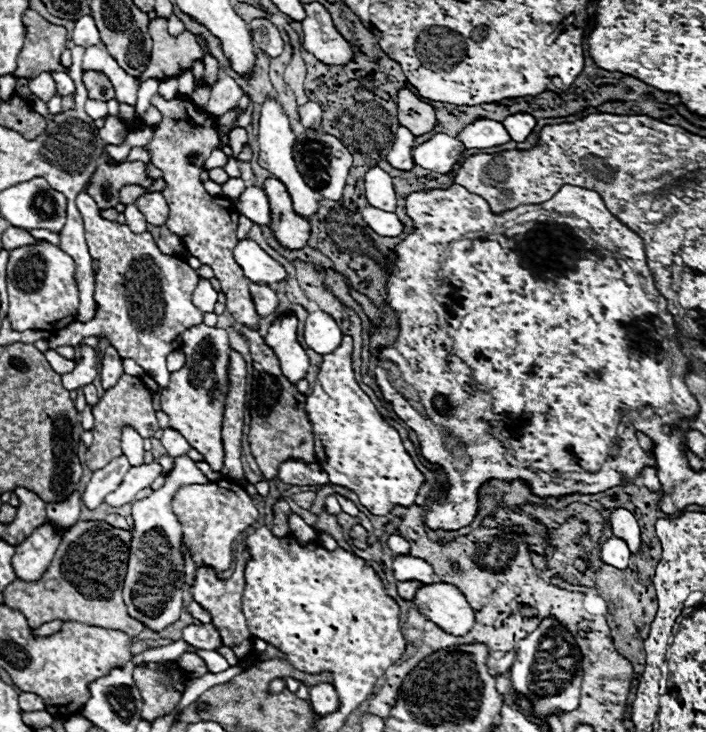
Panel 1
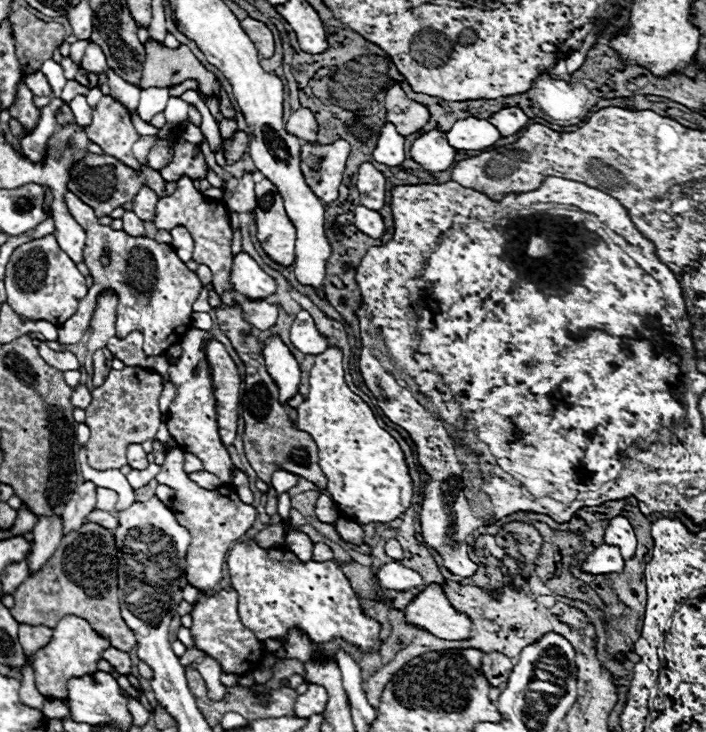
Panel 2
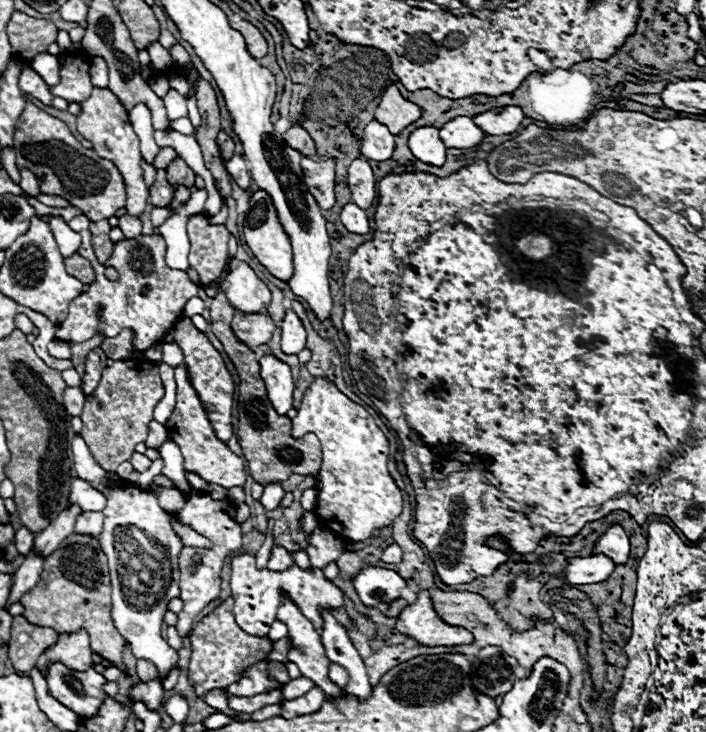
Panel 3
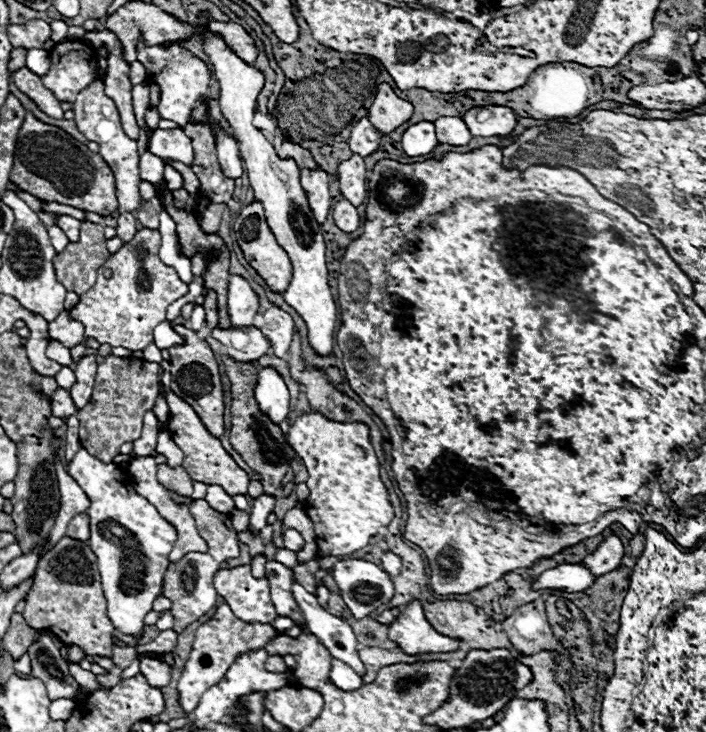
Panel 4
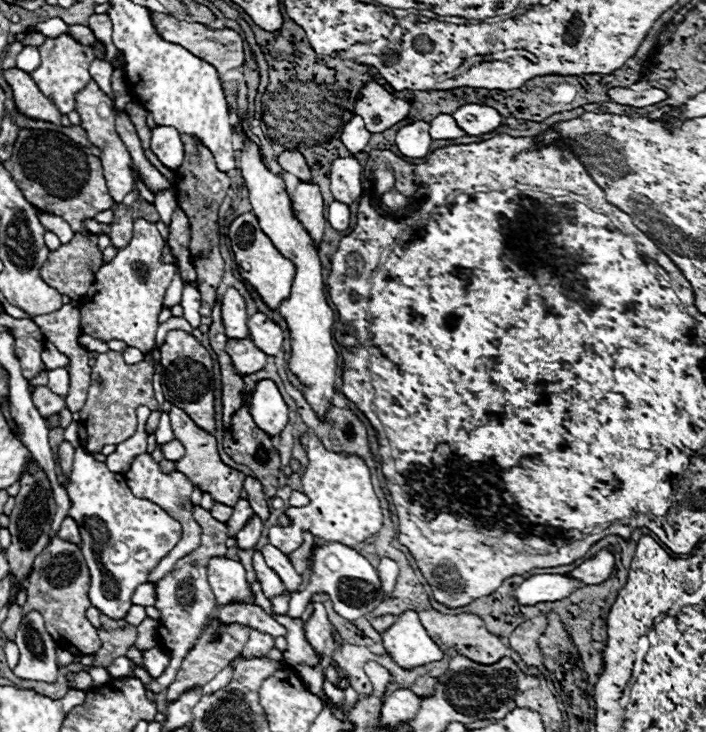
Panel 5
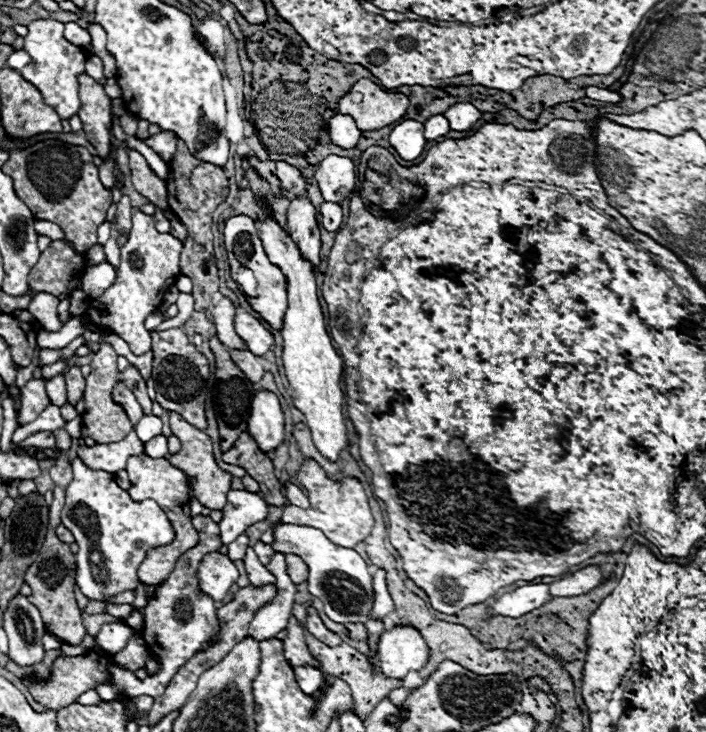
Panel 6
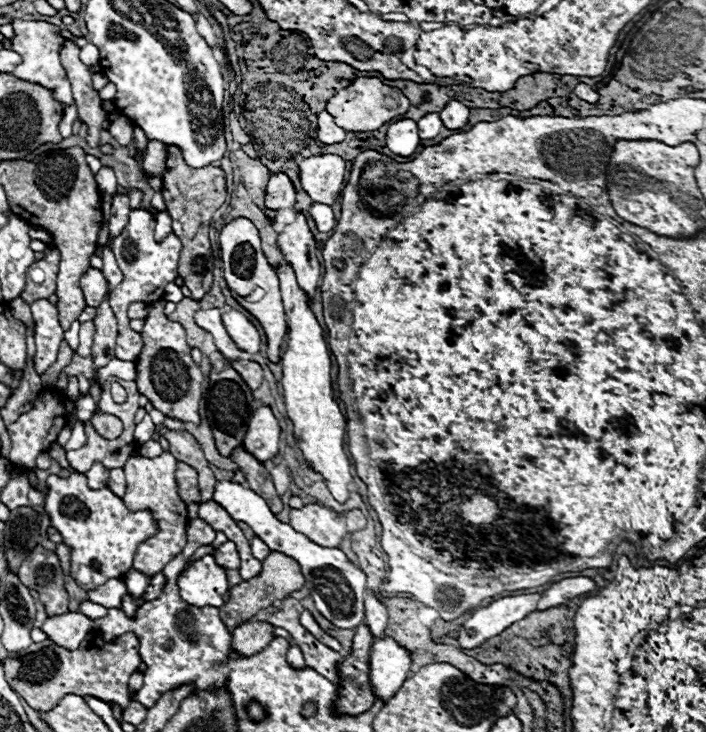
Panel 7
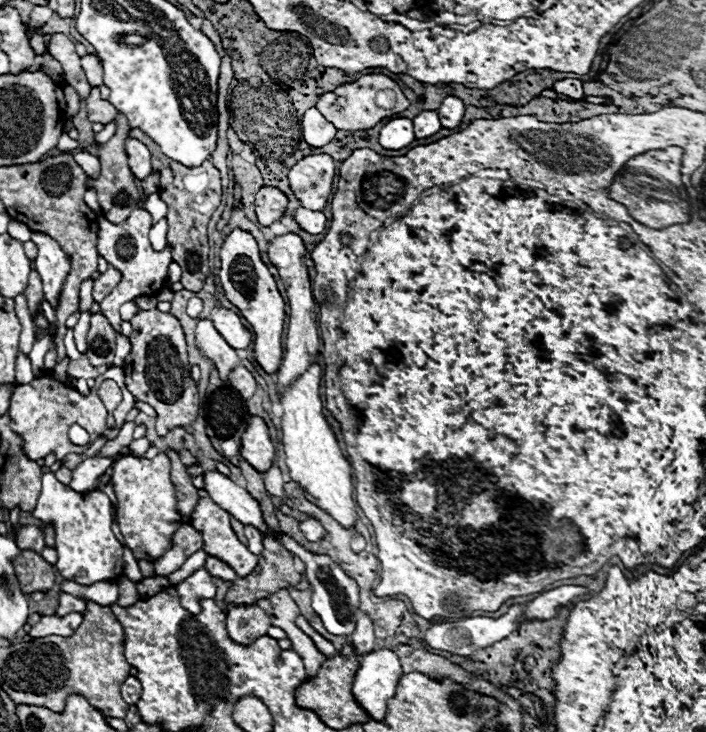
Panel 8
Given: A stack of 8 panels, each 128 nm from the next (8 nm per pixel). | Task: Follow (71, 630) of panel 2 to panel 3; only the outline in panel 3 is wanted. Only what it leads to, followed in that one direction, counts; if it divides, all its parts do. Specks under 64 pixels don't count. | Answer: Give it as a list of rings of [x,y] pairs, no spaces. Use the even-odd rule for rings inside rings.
[[[86,630],[58,634],[58,642],[50,646],[38,660],[36,668],[44,674],[52,662],[62,662],[70,670],[92,668],[92,648]]]

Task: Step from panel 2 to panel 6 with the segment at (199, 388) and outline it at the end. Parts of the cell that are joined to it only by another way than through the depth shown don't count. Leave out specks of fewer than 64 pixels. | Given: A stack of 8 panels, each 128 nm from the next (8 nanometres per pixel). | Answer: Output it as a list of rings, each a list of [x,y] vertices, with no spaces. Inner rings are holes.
[[[170,412],[170,430],[172,434],[182,442],[182,450],[176,454],[176,456],[168,456],[170,464],[172,466],[178,466],[186,478],[190,480],[192,484],[192,492],[194,492],[194,498],[200,500],[200,504],[204,504],[206,508],[210,510],[222,510],[222,506],[226,504],[226,494],[230,492],[232,488],[232,480],[234,476],[226,470],[222,470],[216,460],[214,460],[214,450],[212,450],[212,440],[206,432],[194,428],[192,424],[188,424],[180,414],[176,412]]]

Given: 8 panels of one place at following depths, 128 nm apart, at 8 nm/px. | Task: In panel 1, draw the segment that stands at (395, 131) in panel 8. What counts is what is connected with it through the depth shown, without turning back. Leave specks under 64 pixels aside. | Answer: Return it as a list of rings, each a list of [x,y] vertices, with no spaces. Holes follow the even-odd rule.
[[[434,134],[428,142],[422,146],[416,146],[412,156],[414,162],[420,168],[438,172],[438,174],[448,174],[454,170],[456,164],[462,162],[464,154],[464,144],[448,134]]]

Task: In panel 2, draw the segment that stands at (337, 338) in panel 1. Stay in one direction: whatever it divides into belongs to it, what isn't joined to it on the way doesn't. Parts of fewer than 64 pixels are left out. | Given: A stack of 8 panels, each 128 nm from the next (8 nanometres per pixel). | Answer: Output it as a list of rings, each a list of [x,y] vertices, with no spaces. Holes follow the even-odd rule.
[[[306,310],[296,314],[296,320],[290,330],[290,340],[292,346],[296,346],[304,354],[320,354],[328,348],[328,340],[320,334],[314,318]]]

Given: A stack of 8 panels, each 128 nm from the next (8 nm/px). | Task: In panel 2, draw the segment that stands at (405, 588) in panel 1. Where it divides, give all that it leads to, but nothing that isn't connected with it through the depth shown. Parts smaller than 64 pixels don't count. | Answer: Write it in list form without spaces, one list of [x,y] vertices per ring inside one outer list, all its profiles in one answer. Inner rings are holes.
[[[404,590],[404,592],[398,592],[396,596],[394,596],[394,608],[396,610],[404,610],[408,604],[410,604],[410,600],[416,596],[416,592],[414,590]]]

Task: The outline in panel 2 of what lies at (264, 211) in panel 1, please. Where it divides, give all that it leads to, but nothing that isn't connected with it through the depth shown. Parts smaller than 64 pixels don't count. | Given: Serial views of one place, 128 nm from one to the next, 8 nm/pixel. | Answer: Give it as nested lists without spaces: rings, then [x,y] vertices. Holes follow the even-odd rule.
[[[244,174],[236,186],[236,190],[230,194],[230,198],[226,200],[228,210],[236,212],[236,214],[244,214],[244,212],[256,212],[256,192],[254,192],[254,180],[250,174]]]

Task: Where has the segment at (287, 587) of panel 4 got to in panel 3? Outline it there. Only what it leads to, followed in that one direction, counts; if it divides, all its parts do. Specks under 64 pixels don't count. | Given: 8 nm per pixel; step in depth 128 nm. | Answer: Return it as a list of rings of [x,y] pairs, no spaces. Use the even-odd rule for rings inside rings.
[[[274,544],[272,546],[272,552],[270,552],[270,558],[268,558],[268,568],[270,570],[286,570],[294,564],[292,560],[292,554],[284,548],[284,546],[278,546]],[[288,598],[278,608],[278,620],[286,624],[288,636],[292,640],[288,662],[294,662],[300,668],[302,676],[314,680],[314,684],[318,684],[324,690],[326,700],[344,696],[346,692],[328,678],[330,660],[326,658],[320,634],[314,630],[312,622],[306,620]]]

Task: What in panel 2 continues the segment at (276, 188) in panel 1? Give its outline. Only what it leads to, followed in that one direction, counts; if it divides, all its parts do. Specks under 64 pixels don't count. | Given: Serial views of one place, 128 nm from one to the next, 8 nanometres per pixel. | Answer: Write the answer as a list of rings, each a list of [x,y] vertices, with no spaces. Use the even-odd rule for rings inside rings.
[[[260,180],[256,184],[258,208],[256,208],[256,230],[258,240],[266,254],[278,264],[294,262],[294,244],[296,244],[296,228],[286,216],[284,202],[270,180]]]

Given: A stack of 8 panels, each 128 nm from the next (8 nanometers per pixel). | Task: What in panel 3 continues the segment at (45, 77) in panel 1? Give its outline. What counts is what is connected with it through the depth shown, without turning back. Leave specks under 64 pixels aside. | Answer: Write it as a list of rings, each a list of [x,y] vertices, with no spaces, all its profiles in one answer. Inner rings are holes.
[[[24,68],[22,70],[22,74],[18,78],[18,86],[20,86],[22,92],[38,98],[44,104],[50,104],[52,102],[52,94],[50,94],[48,84],[32,68]]]

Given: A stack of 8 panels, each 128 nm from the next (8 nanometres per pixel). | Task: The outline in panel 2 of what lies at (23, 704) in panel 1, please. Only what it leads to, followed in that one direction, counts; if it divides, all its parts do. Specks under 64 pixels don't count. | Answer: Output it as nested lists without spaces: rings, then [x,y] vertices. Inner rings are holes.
[[[30,666],[22,670],[20,698],[22,698],[22,704],[24,706],[34,706],[34,708],[42,708],[44,706],[44,696],[34,686],[34,672],[32,672]]]

